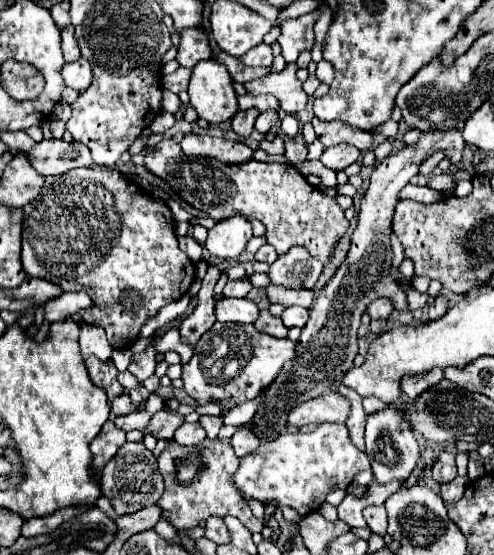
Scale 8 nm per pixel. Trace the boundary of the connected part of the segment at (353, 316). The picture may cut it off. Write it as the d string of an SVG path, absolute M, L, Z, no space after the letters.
M457 129L425 131L421 133L415 145L405 145L401 151L387 155L373 169L371 183L361 201L359 221L351 237L351 249L347 253L347 259L337 269L335 277L317 295L311 307L311 317L297 341L295 357L283 365L275 381L263 391L263 401L251 421L253 433L259 439L271 441L283 435L287 431L287 415L289 409L293 409L293 405L299 405L303 401L327 393L329 385L335 379L341 379L347 369L351 369L353 359L357 355L357 329L361 323L361 315L377 297L389 297L399 311L409 311L405 293L399 289L399 285L389 273L393 261L391 225L393 225L395 205L401 189L411 181L411 177L417 175L419 165L429 155L433 155L435 151L445 151L445 155L453 161L453 165L457 165L461 161L463 149L465 141L461 137L461 131Z

